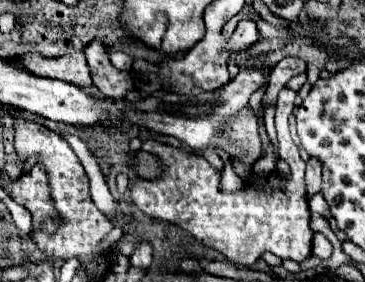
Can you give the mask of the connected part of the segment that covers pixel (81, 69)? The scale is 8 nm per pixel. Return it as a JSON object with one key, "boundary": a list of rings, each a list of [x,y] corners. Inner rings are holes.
{"boundary":[[[72,52],[60,58],[44,58],[40,54],[28,54],[22,58],[22,66],[32,70],[34,74],[44,76],[60,76],[60,80],[76,84],[80,88],[92,86],[90,70],[84,58],[84,52]]]}

